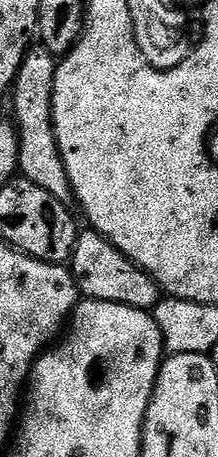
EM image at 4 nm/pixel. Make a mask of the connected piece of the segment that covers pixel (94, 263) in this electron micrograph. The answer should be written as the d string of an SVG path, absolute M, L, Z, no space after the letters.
M79 231L78 240L74 244L74 254L68 261L68 267L73 272L79 293L83 297L147 310L153 310L160 301L157 282L143 268L132 263L123 252L112 247L96 231Z

